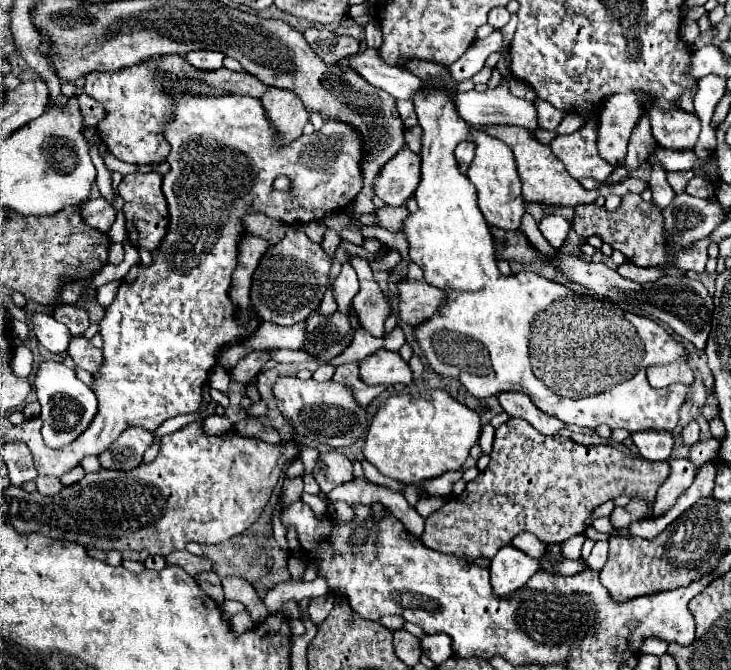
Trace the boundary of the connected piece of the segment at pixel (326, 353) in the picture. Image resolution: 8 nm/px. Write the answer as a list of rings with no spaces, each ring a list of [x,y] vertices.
[[[314,311],[306,319],[306,341],[302,351],[324,363],[330,363],[352,343],[352,335],[354,331],[348,315],[336,311],[334,315],[324,317]]]

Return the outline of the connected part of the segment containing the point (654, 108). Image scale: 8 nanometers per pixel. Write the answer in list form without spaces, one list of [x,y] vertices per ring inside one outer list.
[[[642,97],[642,105],[650,107],[652,135],[666,149],[694,149],[700,135],[700,119],[694,113],[678,109],[662,97]]]

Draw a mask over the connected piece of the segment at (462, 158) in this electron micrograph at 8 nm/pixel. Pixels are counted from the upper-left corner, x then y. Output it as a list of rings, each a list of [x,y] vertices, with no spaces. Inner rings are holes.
[[[462,143],[456,147],[456,161],[460,165],[468,165],[474,159],[474,145],[472,143]]]

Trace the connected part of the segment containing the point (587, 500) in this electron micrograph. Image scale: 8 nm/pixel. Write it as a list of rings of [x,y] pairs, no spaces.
[[[510,419],[508,423],[496,429],[490,465],[466,485],[462,495],[452,497],[444,503],[442,509],[438,509],[426,519],[426,527],[420,535],[420,541],[438,553],[454,555],[468,563],[474,563],[480,557],[492,559],[502,545],[508,545],[522,531],[534,533],[546,545],[562,543],[578,533],[584,533],[588,527],[586,521],[590,519],[592,511],[604,501],[612,501],[618,495],[628,495],[646,497],[646,501],[652,503],[658,487],[668,479],[668,475],[668,461],[646,461],[642,457],[628,457],[610,445],[586,447],[562,435],[546,437],[538,433],[530,423],[522,419]]]

